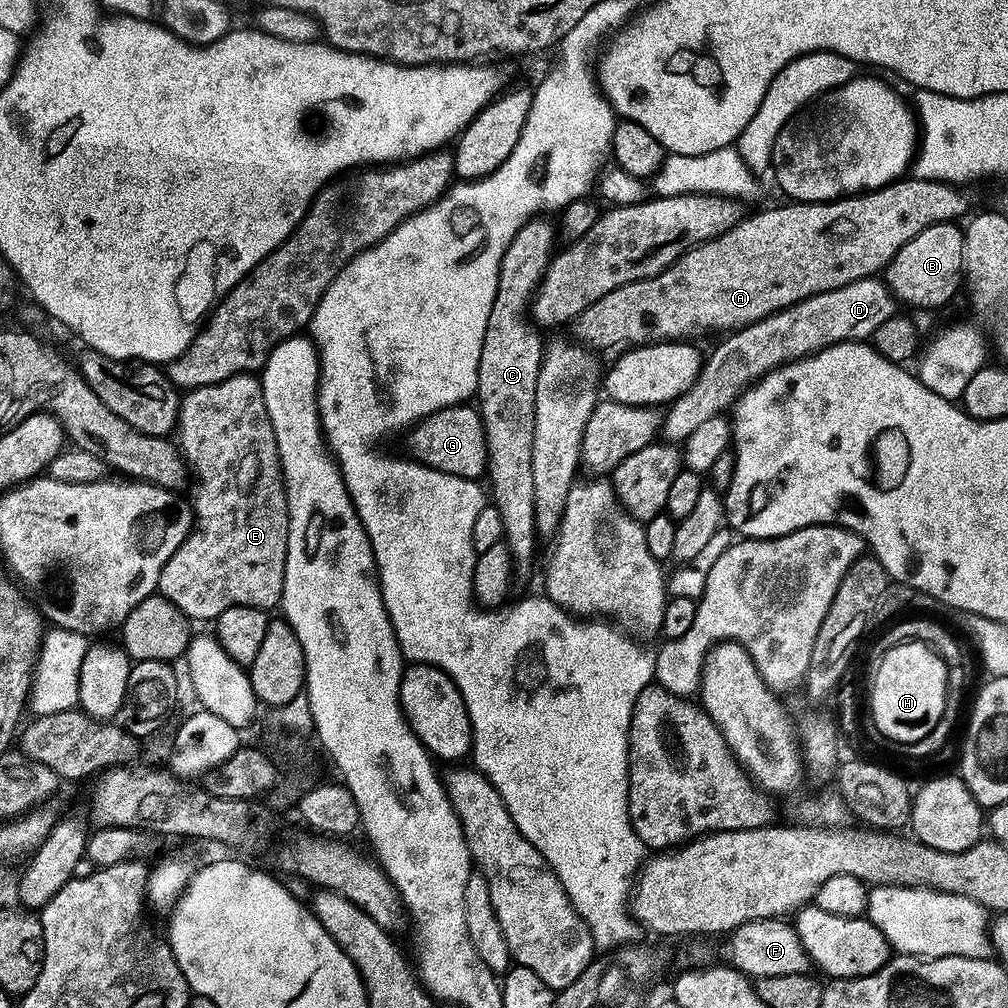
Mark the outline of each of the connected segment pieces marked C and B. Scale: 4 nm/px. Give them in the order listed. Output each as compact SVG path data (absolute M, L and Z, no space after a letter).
M544 216L533 217L522 225L500 260L498 290L495 292L494 306L491 307L486 334L483 336L482 355L479 358L478 386L475 395L487 434L488 479L490 478L492 488L491 492L489 486L490 496L493 504L502 515L504 541L510 546L511 556L515 560L516 571L514 574L517 579L524 578L529 574L536 550L536 539L538 539L536 511L533 508L534 414L536 413L538 374L546 346L542 344L540 336L542 334L539 329L528 321L528 307L556 250L556 245L554 246L556 228L553 223L551 225L547 220L549 219Z
M956 222L931 224L922 230L922 234L914 234L898 254L888 264L886 269L886 283L897 301L903 305L913 304L916 308L940 308L959 288L962 288L964 270L964 228Z

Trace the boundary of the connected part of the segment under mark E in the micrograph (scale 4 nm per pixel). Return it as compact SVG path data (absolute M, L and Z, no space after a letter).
M240 373L220 383L214 383L213 386L189 389L181 397L180 412L176 427L177 434L178 438L176 437L176 440L179 450L185 458L191 473L194 475L194 484L196 480L196 490L194 492L194 498L192 497L192 508L196 523L189 533L189 537L184 540L182 546L175 551L166 566L162 568L162 574L159 575L159 586L157 588L159 595L168 599L180 609L183 615L194 622L197 622L197 620L215 621L218 614L222 614L224 610L229 609L232 605L250 605L255 608L272 610L272 607L275 605L277 607L281 603L284 594L289 514L276 438L274 436L271 418L268 416L268 410L266 410L261 379L249 373Z

